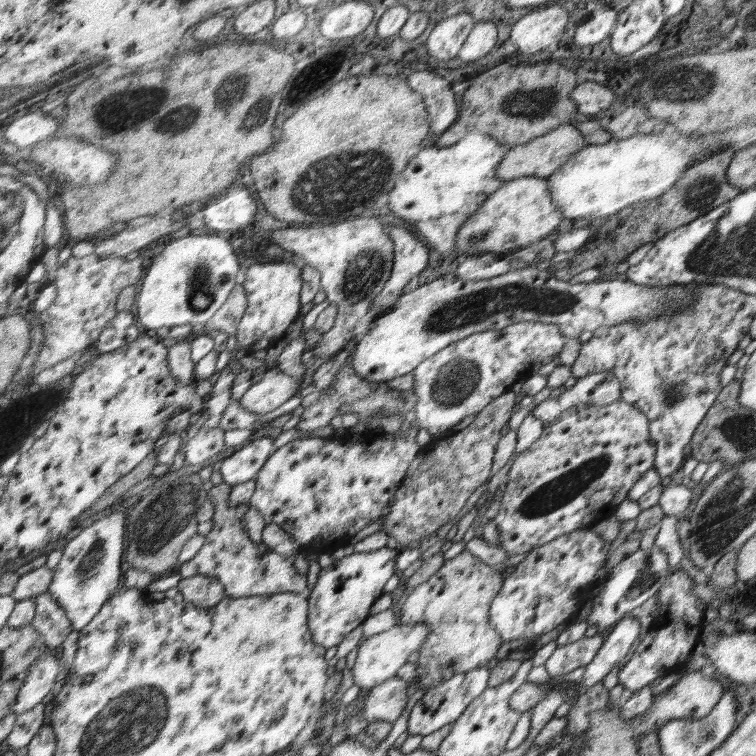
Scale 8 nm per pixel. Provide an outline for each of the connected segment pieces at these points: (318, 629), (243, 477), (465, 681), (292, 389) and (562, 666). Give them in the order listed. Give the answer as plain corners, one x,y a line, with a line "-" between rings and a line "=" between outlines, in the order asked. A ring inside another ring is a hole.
384,546
370,552
349,553
318,572
318,580
308,595
310,629
316,644
332,648
338,646
347,634
361,626
369,616
374,601
384,593
384,584
396,572
395,560
400,548
=
261,434
258,439
242,444
240,450
222,459
219,470
223,482
231,487
254,479
262,465
274,452
272,451
274,450
273,443
274,440
268,435
=
478,667
468,672
459,672
454,677
442,681
438,686
426,690
423,698
412,708
406,731
409,732
409,735
424,737
454,723
467,711
468,706
488,688
490,676
491,670
488,667
=
270,369
242,395
239,400
240,408
256,414
266,414
300,393
306,384
307,379
298,381
280,370
=
596,633
590,637
582,637
575,642
556,647
544,666
550,677
560,676
586,666
596,656
604,642
604,636

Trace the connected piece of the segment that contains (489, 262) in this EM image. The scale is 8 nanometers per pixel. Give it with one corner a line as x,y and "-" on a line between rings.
490,252
466,258
453,274
468,281
487,280
487,278
506,274
512,269
509,262
502,260
503,257
499,253

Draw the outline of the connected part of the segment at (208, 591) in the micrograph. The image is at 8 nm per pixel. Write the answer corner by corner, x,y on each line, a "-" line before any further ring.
196,575
181,578
178,582
179,598
193,602
196,606
210,608
225,596
225,588
214,577

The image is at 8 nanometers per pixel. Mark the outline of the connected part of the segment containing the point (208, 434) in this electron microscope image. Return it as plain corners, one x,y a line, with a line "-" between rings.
219,426
210,428
210,430
204,430
204,432
198,432
185,445
186,438
183,436
181,447
182,452
184,452
184,464
186,466
202,464
204,460
224,452
226,448
224,432
225,430

